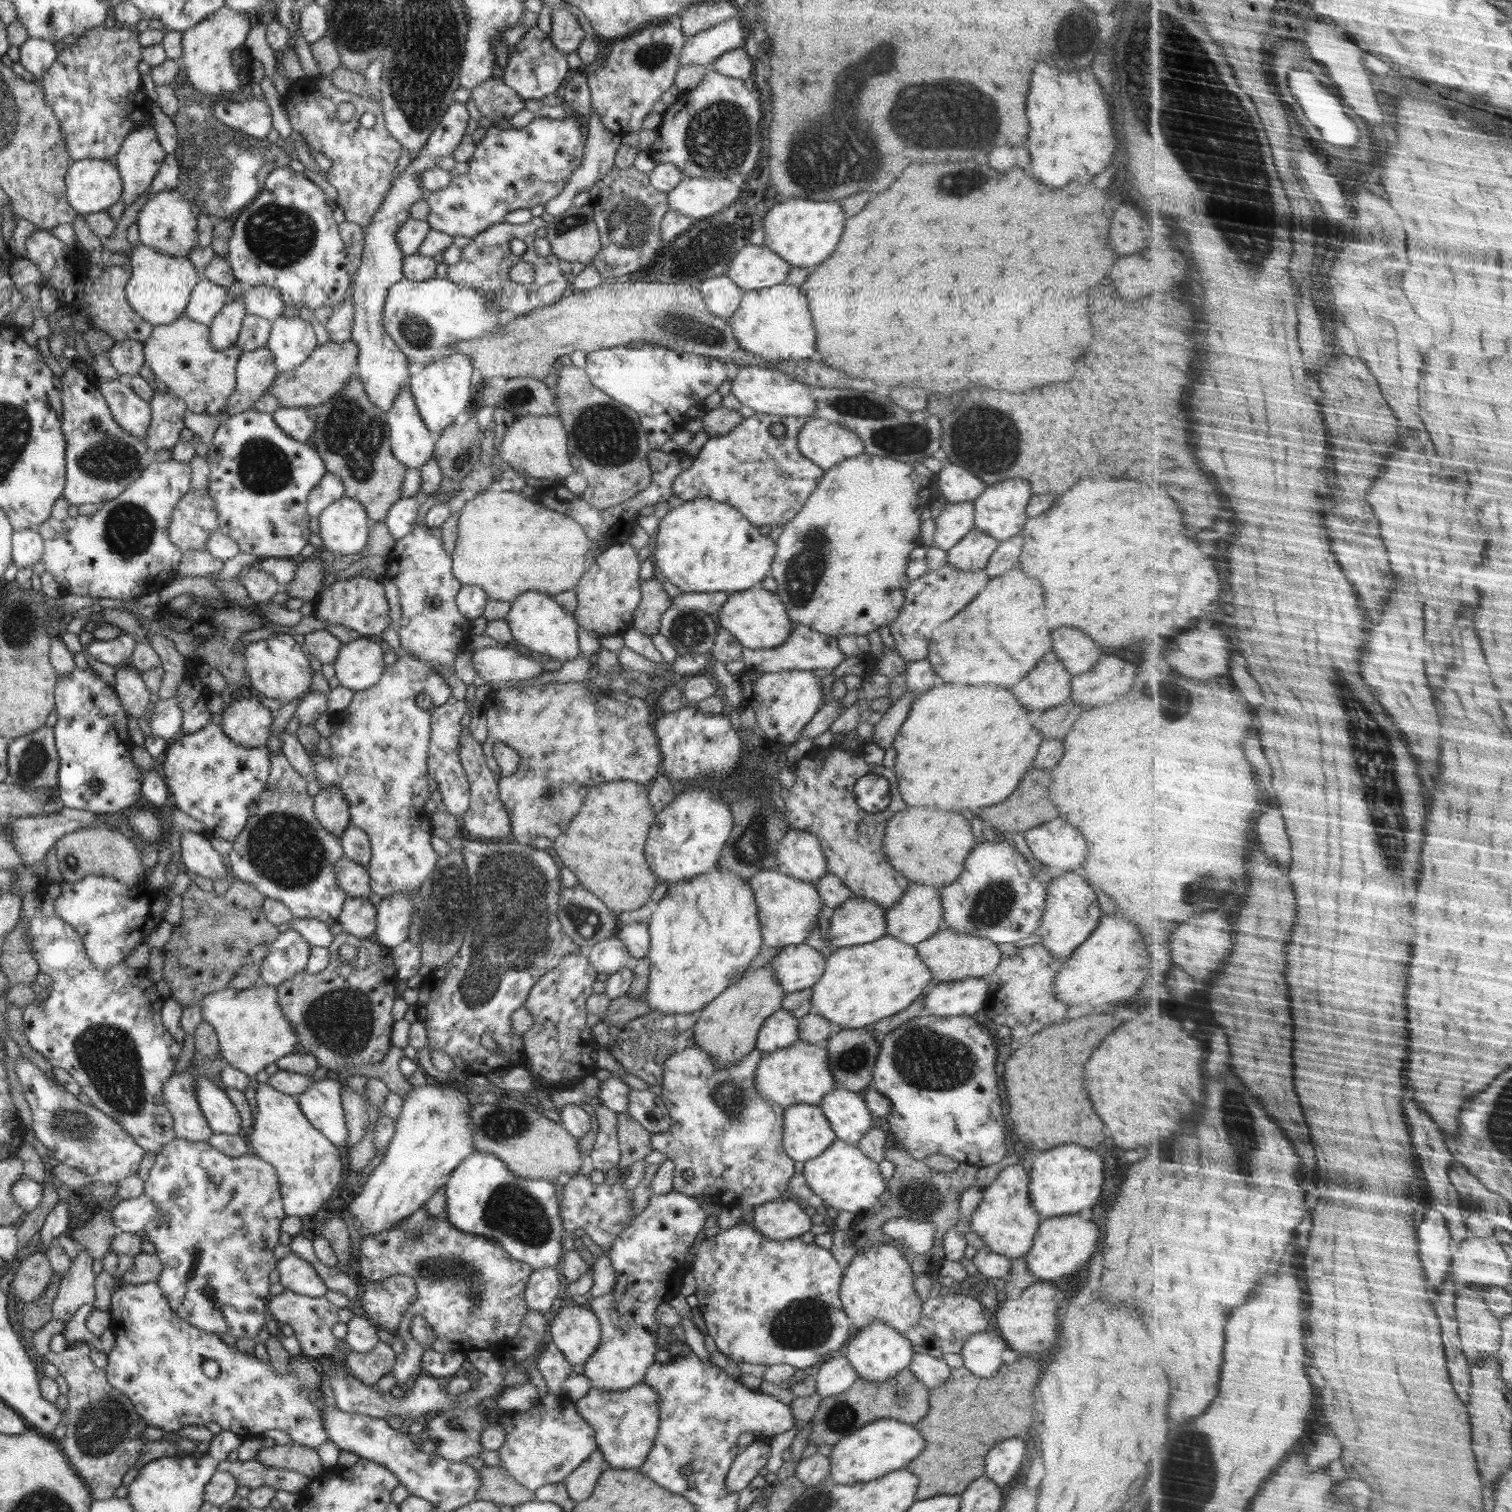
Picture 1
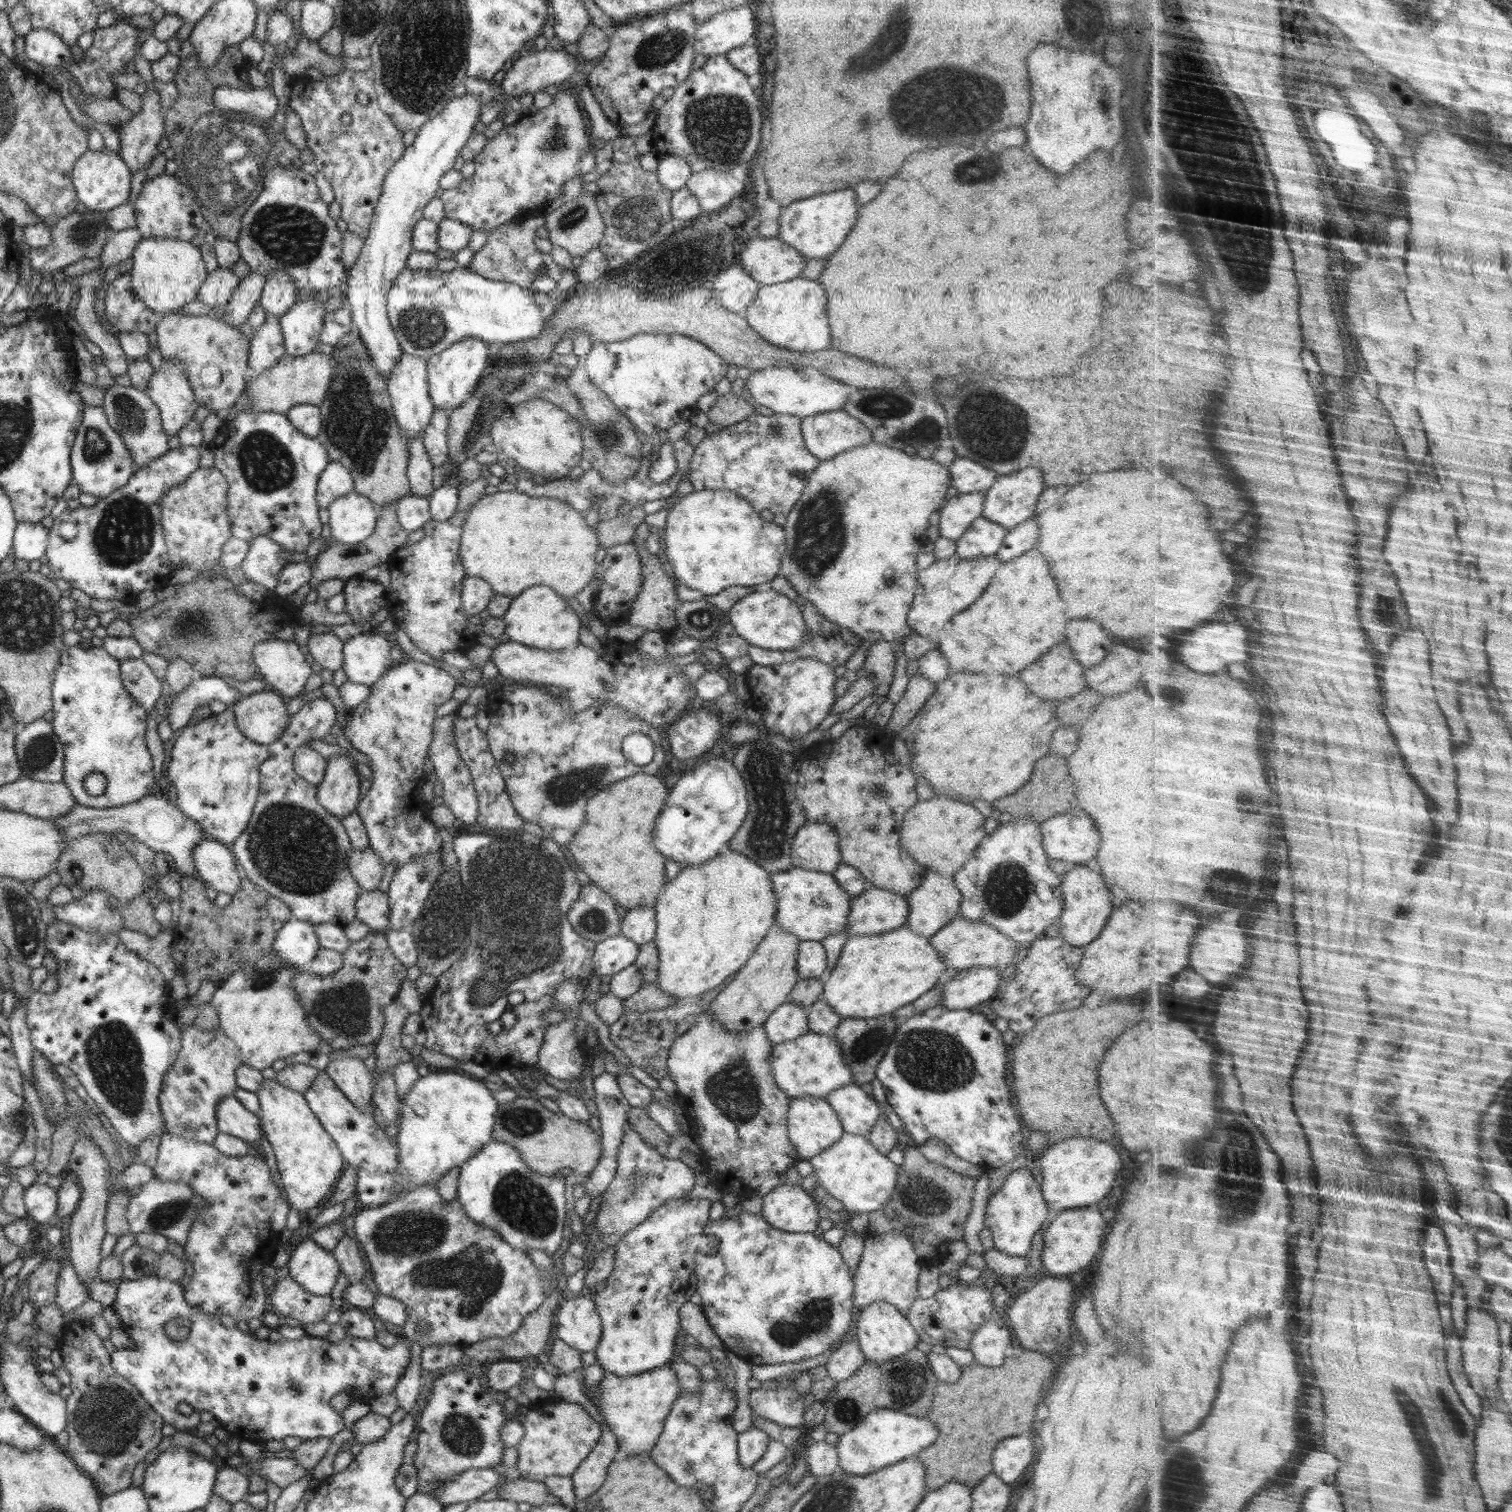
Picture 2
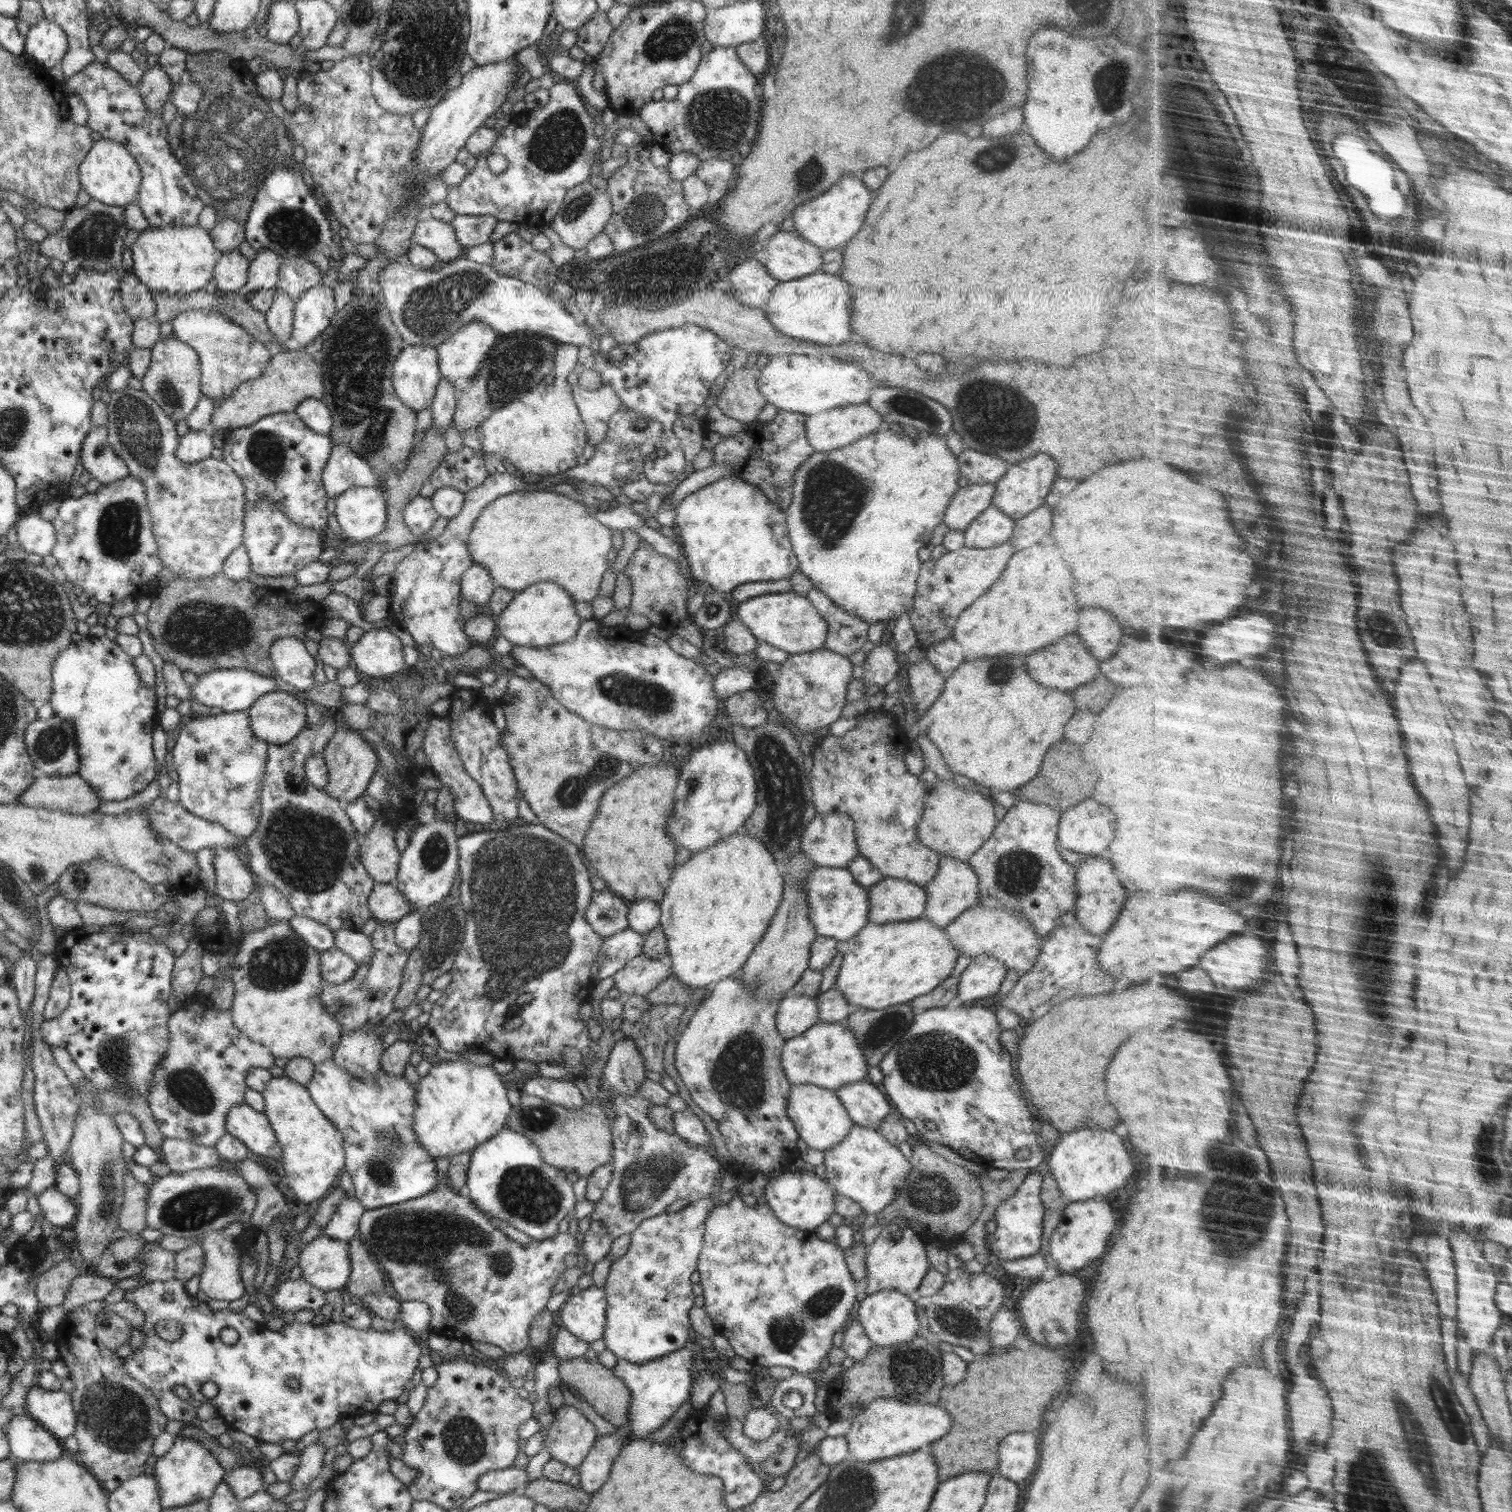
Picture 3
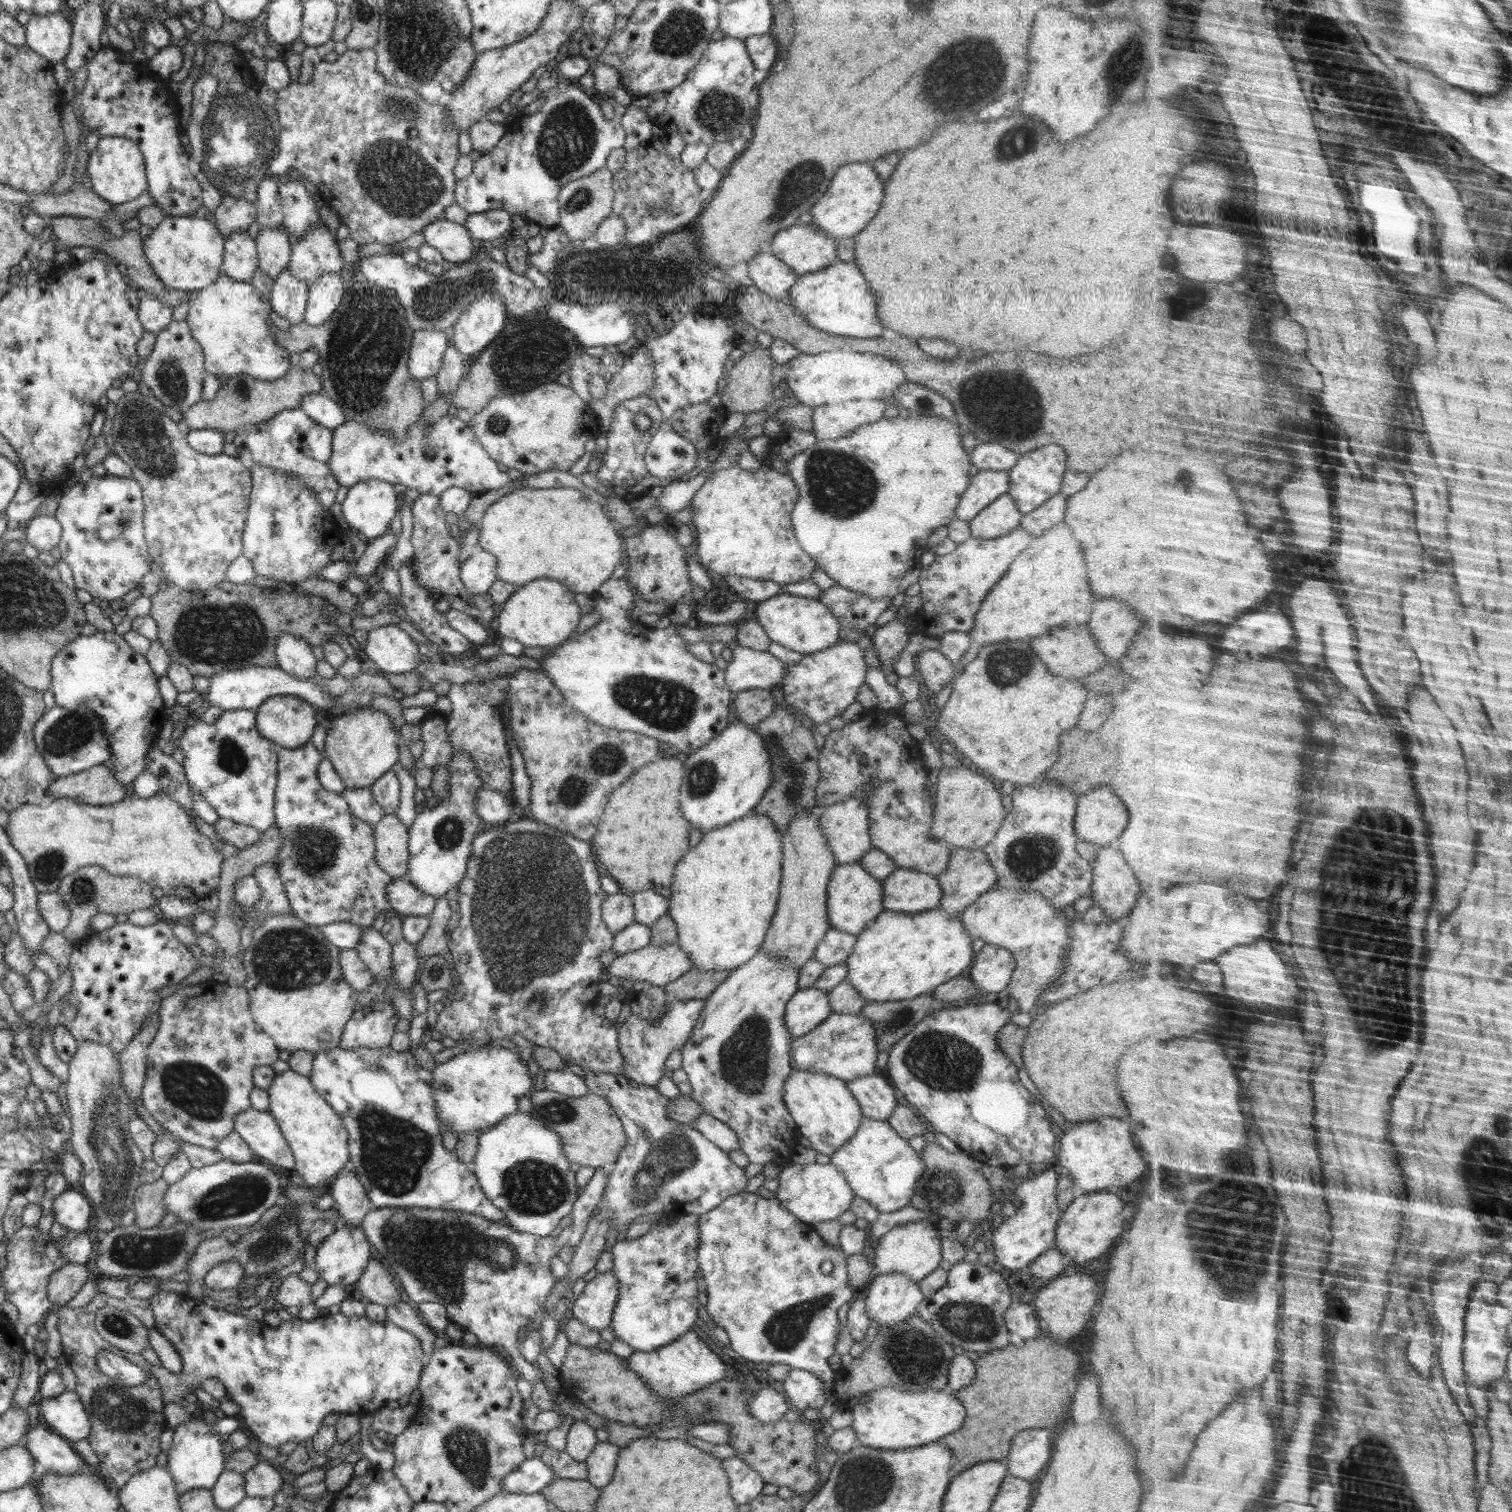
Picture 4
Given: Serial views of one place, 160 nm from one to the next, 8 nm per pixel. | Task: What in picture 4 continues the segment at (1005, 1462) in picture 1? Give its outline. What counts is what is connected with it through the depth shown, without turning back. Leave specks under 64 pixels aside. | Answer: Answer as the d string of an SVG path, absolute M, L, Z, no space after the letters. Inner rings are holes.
M1048 1430L1018 1432L1006 1458L1008 1475L1024 1480L1039 1476L1050 1460L1053 1438Z

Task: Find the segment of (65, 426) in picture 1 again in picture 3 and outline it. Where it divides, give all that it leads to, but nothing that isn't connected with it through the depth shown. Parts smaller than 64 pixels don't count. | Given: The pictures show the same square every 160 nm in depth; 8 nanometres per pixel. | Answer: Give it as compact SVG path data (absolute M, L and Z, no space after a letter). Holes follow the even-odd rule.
M104 425L95 426L87 435L82 444L80 460L91 478L96 478L101 484L110 484L126 478L129 468L108 444L107 428Z

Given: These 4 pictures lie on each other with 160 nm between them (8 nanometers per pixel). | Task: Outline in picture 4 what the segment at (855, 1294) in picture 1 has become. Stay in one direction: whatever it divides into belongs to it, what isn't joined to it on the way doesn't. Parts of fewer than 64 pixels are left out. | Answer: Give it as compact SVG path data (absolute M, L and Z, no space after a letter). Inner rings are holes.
M922 1219L894 1227L879 1238L876 1248L874 1265L879 1275L901 1273L919 1285L920 1281L940 1267L942 1248L940 1244L941 1231L936 1222Z

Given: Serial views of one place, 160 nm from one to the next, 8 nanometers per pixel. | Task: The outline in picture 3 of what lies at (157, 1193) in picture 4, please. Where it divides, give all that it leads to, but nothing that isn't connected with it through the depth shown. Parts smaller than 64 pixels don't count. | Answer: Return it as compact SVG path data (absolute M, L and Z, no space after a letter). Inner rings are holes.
M130 1174L124 1177L124 1202L118 1217L119 1228L127 1233L140 1233L147 1227L146 1201L149 1184L134 1180Z

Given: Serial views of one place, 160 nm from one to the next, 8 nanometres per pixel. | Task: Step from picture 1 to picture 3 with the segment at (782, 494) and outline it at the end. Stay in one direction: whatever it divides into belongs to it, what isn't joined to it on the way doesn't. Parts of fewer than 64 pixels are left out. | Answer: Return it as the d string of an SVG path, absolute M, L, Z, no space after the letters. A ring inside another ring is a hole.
M779 410L775 418L767 423L757 420L745 423L744 430L729 438L722 437L722 441L712 448L713 462L727 466L731 470L728 476L741 478L754 486L760 487L762 480L775 488L793 486L797 467L815 453L808 443L806 417L806 414Z

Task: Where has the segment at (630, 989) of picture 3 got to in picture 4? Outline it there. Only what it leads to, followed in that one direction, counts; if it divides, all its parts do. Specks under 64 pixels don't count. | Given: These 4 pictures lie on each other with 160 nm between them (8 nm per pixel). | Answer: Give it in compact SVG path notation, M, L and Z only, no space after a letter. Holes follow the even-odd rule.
M677 943L649 944L640 950L619 955L606 969L609 976L623 978L630 987L634 981L664 986L694 967L688 953Z

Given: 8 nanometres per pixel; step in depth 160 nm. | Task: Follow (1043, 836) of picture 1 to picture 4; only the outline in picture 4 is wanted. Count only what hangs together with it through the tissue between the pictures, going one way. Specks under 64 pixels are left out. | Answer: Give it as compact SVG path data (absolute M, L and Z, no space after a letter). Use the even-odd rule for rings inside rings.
M1096 788L1078 797L1074 827L1080 840L1097 848L1108 847L1124 832L1128 809L1110 788Z

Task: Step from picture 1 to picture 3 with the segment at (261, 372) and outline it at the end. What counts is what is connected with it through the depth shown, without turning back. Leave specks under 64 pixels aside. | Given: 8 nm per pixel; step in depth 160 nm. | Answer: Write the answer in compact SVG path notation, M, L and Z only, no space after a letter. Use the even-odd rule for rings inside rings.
M274 288L273 304L265 313L265 320L268 323L268 331L278 343L288 342L293 333L294 308L296 302L292 300L287 292L281 288Z

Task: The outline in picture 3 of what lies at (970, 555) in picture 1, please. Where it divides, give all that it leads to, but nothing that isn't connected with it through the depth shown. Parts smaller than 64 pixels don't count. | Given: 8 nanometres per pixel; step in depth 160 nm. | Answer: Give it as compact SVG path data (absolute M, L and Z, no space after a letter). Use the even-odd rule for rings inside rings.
M992 504L963 531L963 546L983 549L1000 546L1009 542L1014 527L1015 519L1006 516Z

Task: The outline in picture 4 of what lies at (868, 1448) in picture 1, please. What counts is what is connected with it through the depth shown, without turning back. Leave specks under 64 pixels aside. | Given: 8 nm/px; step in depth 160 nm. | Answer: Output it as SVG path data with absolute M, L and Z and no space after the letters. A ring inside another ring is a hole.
M881 1386L872 1390L862 1402L851 1408L854 1414L851 1427L862 1446L882 1450L924 1446L934 1440L940 1440L950 1432L956 1432L962 1426L966 1410L952 1394L952 1391L946 1388L941 1390L924 1388L919 1392L909 1392Z

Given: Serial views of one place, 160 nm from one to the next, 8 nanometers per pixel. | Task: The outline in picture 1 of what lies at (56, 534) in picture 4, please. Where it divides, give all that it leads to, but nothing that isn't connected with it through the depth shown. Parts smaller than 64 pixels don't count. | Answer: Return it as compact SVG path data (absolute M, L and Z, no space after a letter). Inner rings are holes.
M35 528L13 532L11 560L19 569L41 562L42 555L43 539Z

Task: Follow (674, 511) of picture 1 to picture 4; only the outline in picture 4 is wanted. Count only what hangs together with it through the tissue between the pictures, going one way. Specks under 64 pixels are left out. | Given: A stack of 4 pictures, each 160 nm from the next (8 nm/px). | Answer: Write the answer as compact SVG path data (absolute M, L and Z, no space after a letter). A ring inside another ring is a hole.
M770 436L748 441L748 449L762 462L757 472L740 469L738 464L712 472L691 500L694 546L691 553L713 574L733 574L772 581L778 585L806 582L817 564L802 550L790 522L799 492L792 477L780 473L769 461Z

